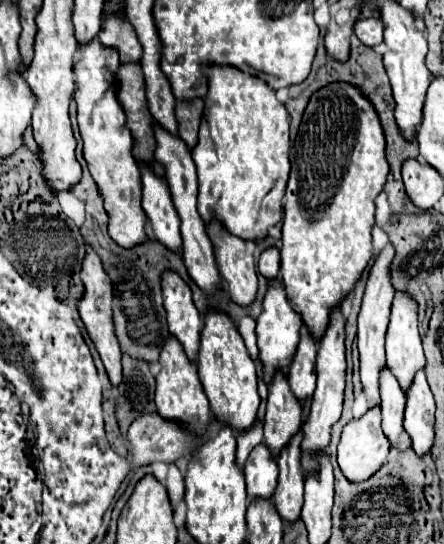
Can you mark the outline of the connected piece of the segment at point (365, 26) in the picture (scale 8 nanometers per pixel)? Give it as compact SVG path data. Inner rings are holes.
M358 19L356 25L354 25L354 31L356 31L356 37L368 45L368 47L378 47L382 43L382 31L384 31L384 25L380 19Z

